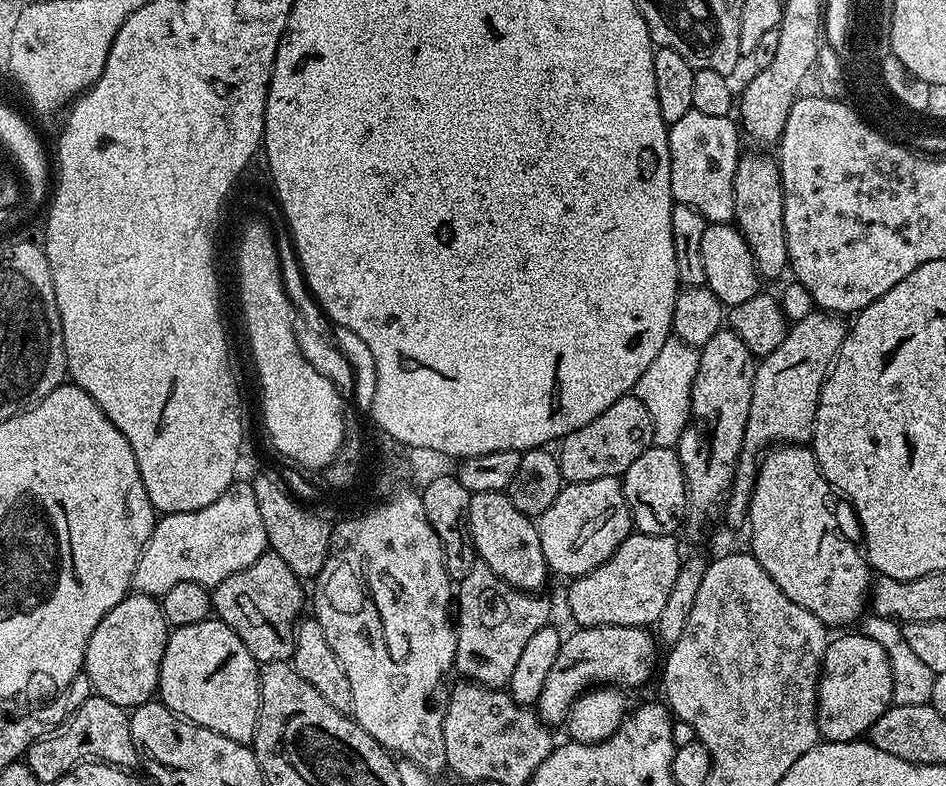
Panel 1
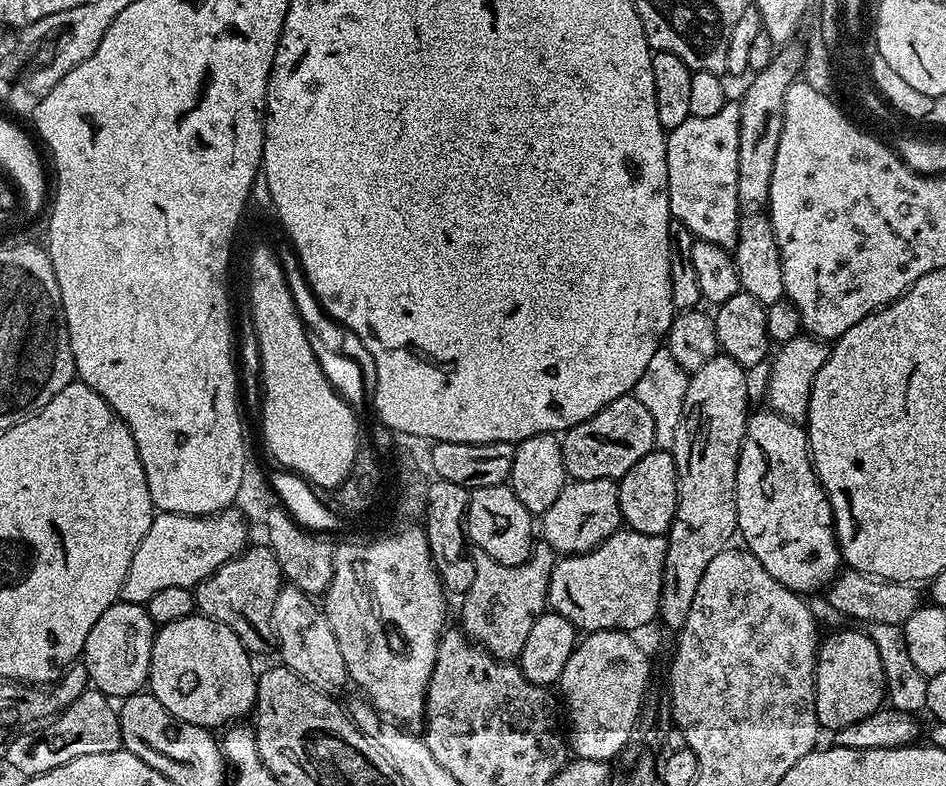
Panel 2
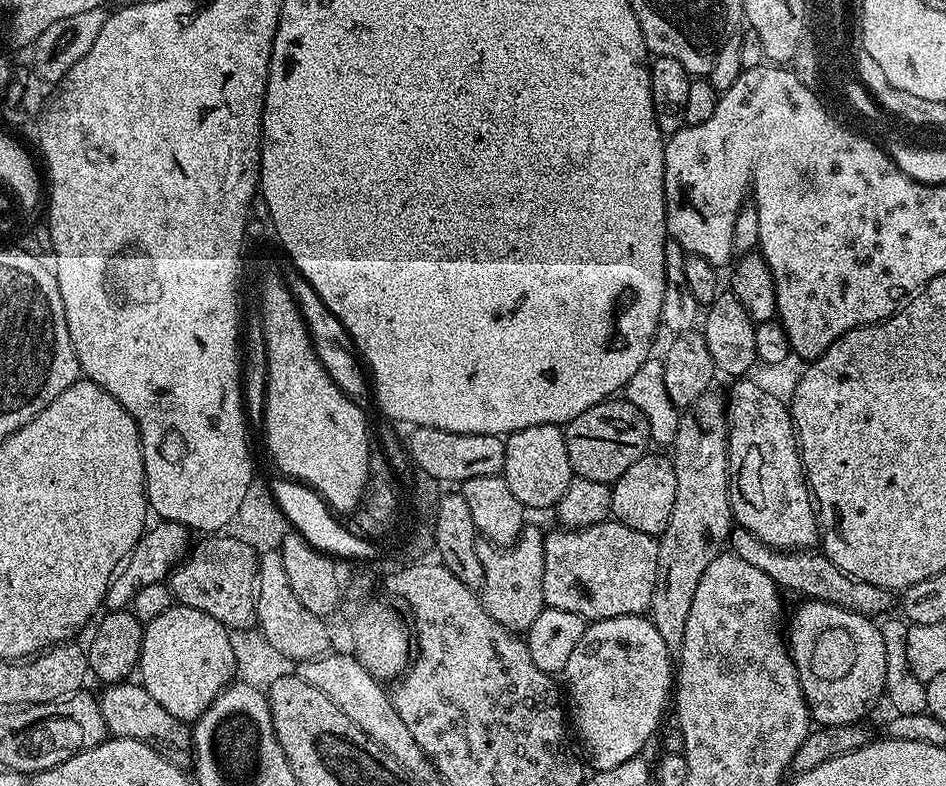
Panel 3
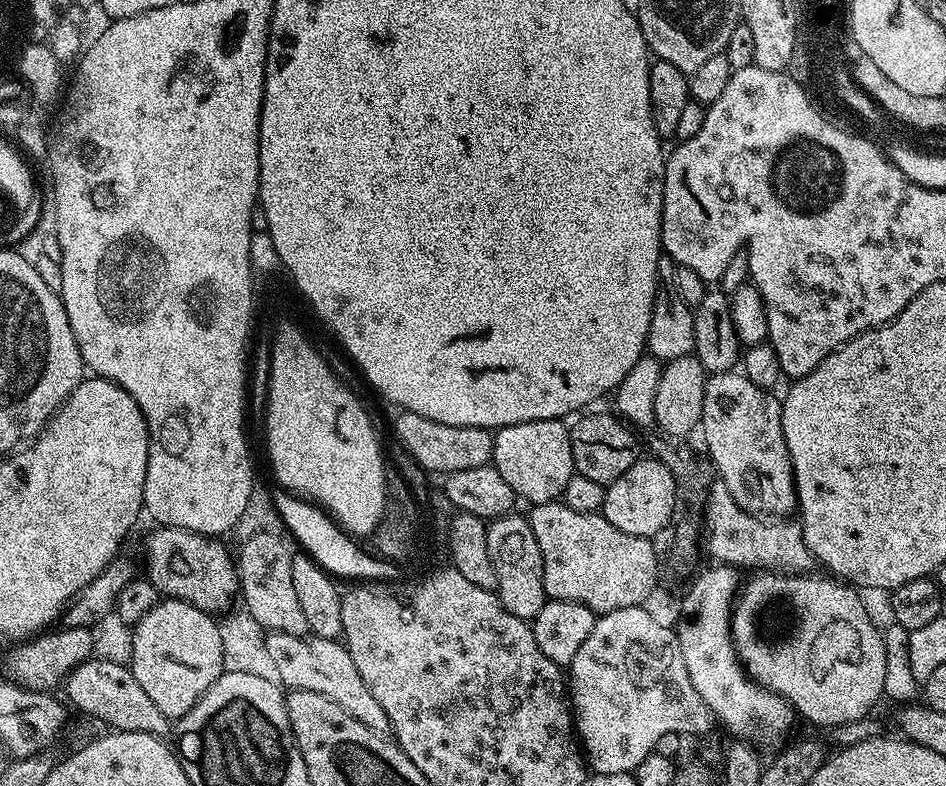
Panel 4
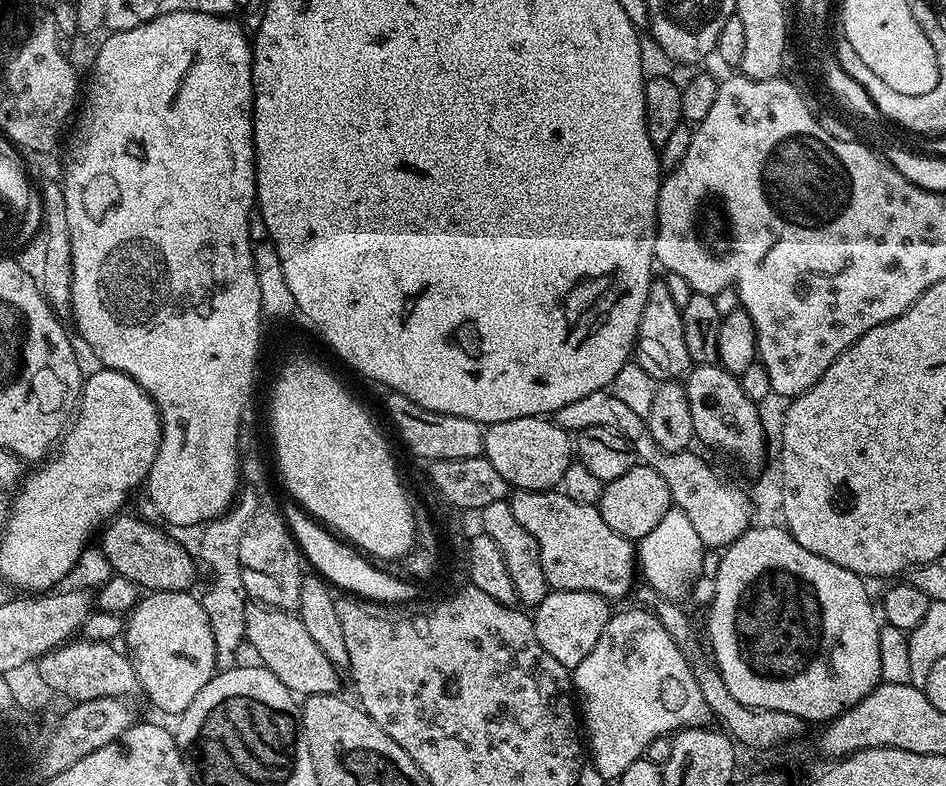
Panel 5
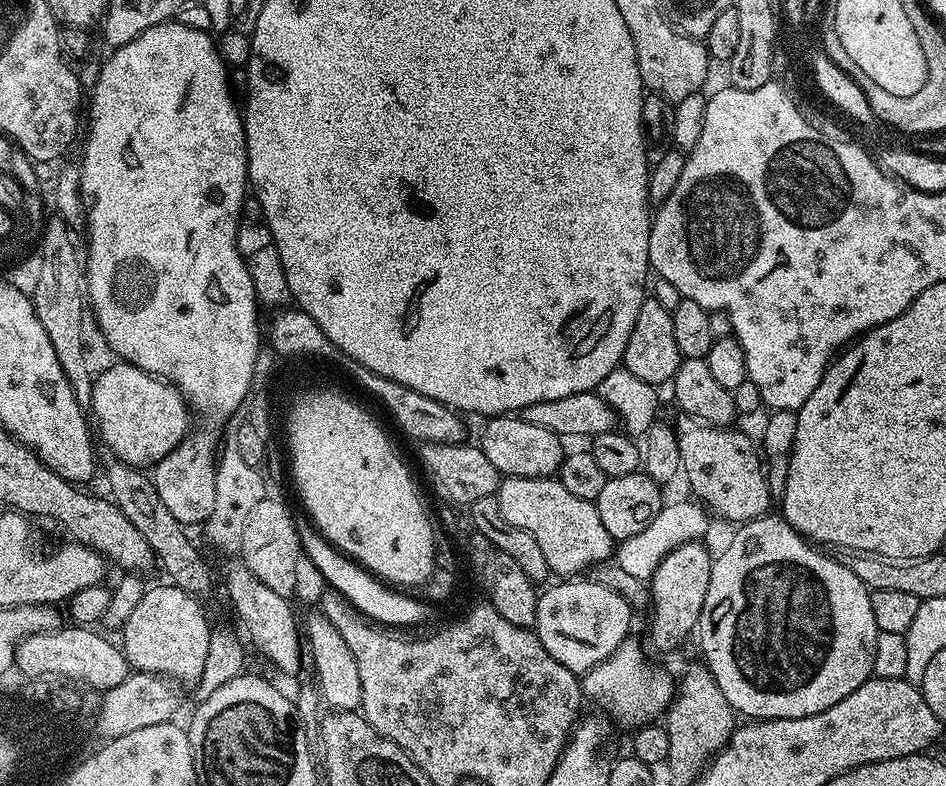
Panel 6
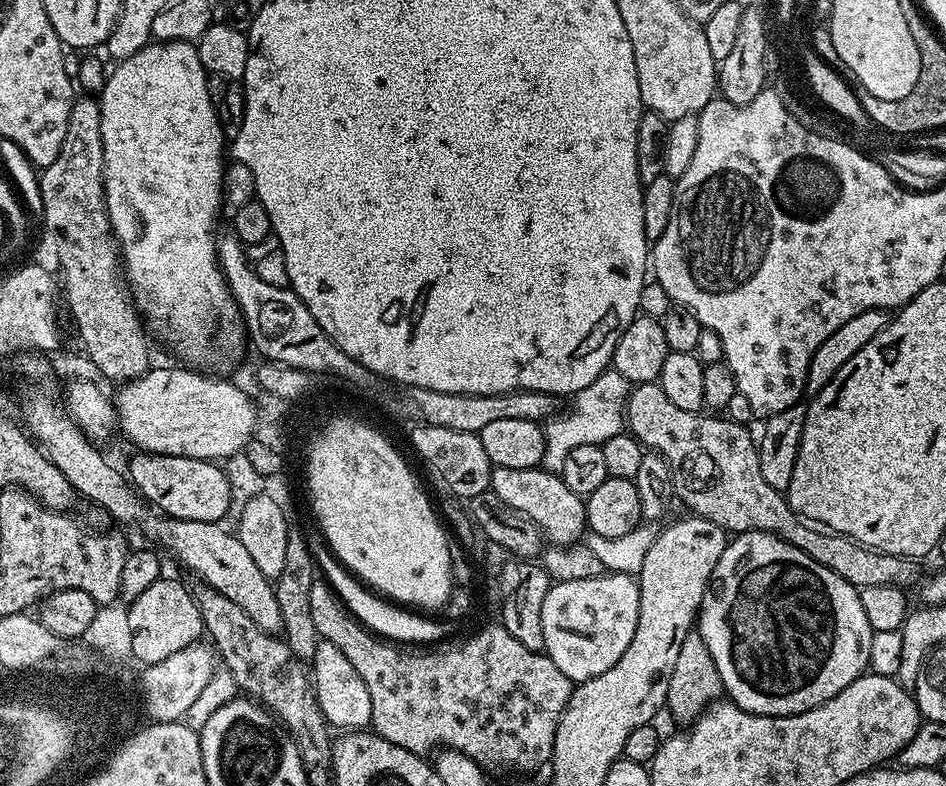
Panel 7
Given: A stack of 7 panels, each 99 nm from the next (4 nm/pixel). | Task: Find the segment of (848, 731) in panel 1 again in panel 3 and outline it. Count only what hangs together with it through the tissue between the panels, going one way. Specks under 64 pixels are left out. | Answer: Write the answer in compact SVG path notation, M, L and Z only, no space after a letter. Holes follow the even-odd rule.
M805 599L792 616L792 625L786 628L786 643L800 675L800 685L817 725L842 726L858 724L864 715L884 696L886 682L886 646L882 646L879 627L869 617L846 610L842 606L827 604L821 600Z

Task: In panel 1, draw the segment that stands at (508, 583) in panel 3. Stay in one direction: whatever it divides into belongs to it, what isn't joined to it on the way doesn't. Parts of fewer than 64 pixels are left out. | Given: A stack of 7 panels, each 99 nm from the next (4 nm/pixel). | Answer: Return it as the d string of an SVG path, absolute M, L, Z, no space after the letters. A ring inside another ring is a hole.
M479 562L464 580L459 581L458 604L459 600L460 613L454 616L455 671L460 671L465 681L482 684L486 688L503 689L510 674L514 674L514 665L534 630L549 627L552 604L544 594L523 592L510 586Z

